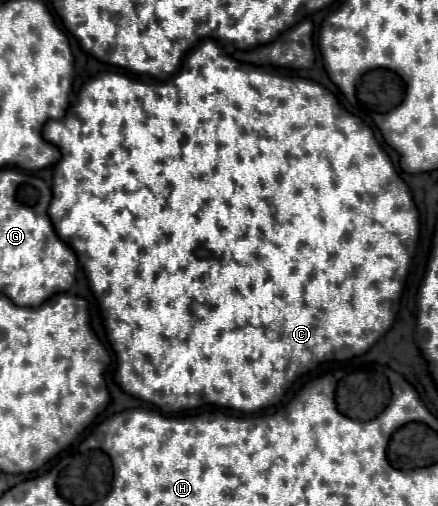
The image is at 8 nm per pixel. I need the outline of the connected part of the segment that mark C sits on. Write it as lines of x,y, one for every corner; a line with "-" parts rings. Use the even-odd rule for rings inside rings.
212,39
190,51
182,65
184,69
172,79
158,83
142,83
140,77
134,75
101,73
85,84
64,119
46,123
46,141
62,151
54,169
54,197
48,215
58,237
76,251
90,279
110,345
116,353
116,381
126,393
152,403
160,411
220,405
254,413
278,405
290,383
298,375
316,369
322,361
362,355
362,351
368,351
370,343
390,327
390,307
402,291
410,265
408,243
418,241
418,209
404,179
396,173
388,153
374,137
372,127
340,107
336,95
326,87
300,77
288,79
252,63
244,63
242,67
240,61
224,55

